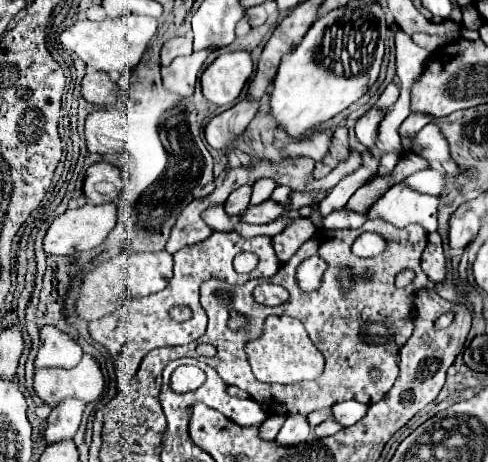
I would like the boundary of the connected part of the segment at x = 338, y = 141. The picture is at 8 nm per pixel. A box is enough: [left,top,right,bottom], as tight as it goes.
[312,127,350,179]

